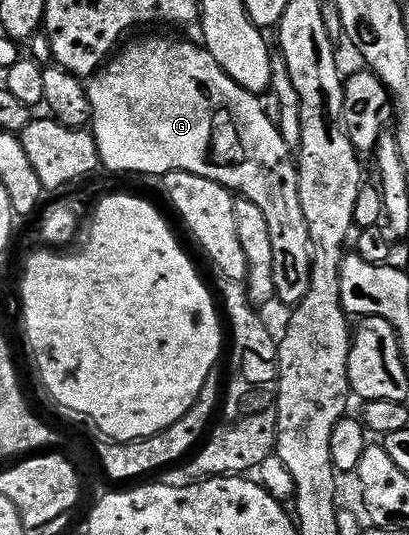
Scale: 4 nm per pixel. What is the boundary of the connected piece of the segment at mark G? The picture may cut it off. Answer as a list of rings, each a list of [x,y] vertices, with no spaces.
[[[141,38],[138,42],[133,42],[129,47],[127,46],[116,56],[110,57],[105,65],[87,82],[89,99],[93,109],[91,133],[97,141],[101,166],[104,169],[114,170],[117,174],[158,174],[158,176],[164,176],[176,170],[187,172],[212,182],[218,182],[219,185],[234,195],[251,200],[251,204],[257,205],[262,210],[264,218],[267,219],[267,229],[271,232],[271,248],[275,251],[276,301],[282,302],[286,308],[297,306],[303,300],[303,296],[307,296],[307,288],[311,288],[311,260],[313,259],[311,232],[307,232],[307,216],[303,216],[303,204],[299,204],[297,162],[294,155],[293,158],[289,155],[292,154],[291,147],[285,143],[283,136],[277,131],[276,121],[268,118],[268,112],[265,111],[262,99],[258,95],[244,90],[235,80],[231,80],[231,76],[227,76],[227,72],[223,72],[223,68],[219,68],[219,64],[212,58],[204,45],[197,43],[196,46],[195,43],[184,42],[181,38]]]

